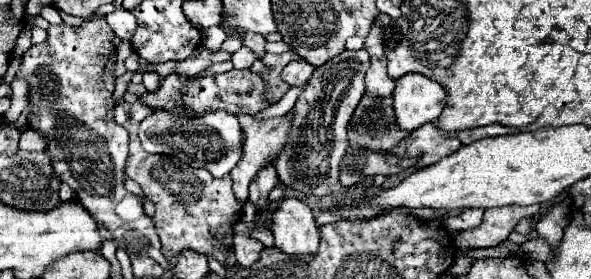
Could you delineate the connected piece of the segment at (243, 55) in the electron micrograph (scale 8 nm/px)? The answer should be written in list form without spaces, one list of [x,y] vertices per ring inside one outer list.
[[[242,46],[238,52],[232,54],[234,68],[250,68],[254,60],[256,60],[256,54],[250,48],[246,48],[246,46]]]

